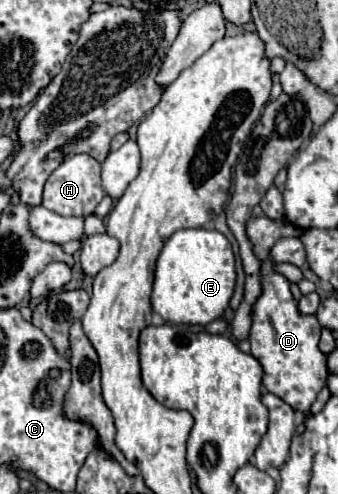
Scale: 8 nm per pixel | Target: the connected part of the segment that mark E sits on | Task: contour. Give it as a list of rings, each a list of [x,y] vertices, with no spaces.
[[[181,229],[165,241],[157,259],[151,305],[167,323],[207,325],[219,319],[229,307],[233,289],[235,255],[231,243],[215,229]]]

